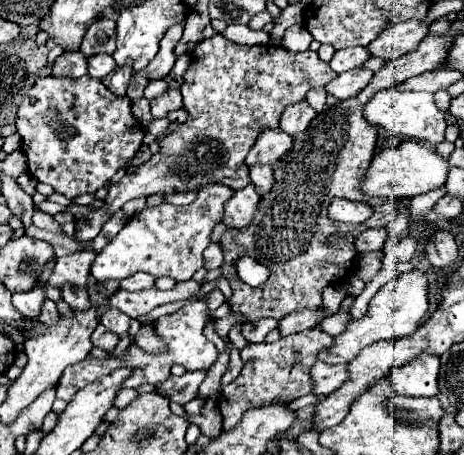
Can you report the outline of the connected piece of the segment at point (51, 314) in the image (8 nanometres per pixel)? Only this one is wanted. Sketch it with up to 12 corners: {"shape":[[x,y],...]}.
{"shape":[[53,300],[43,302],[39,314],[45,326],[53,326],[57,322],[57,312]]}

